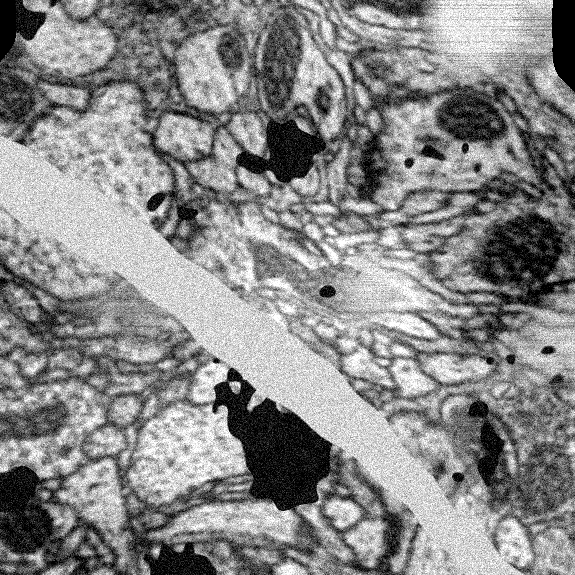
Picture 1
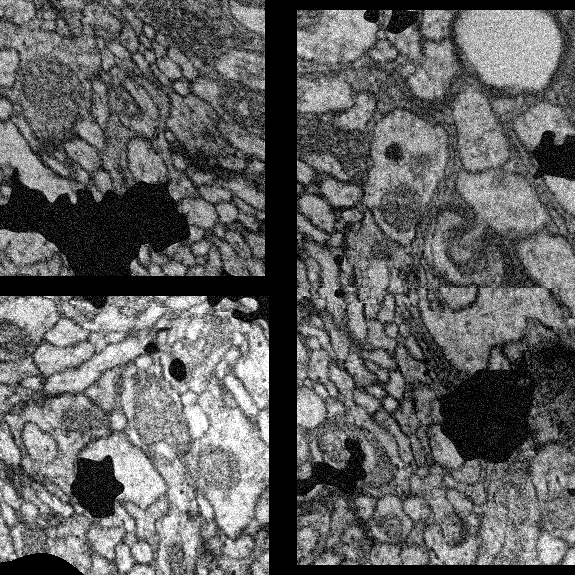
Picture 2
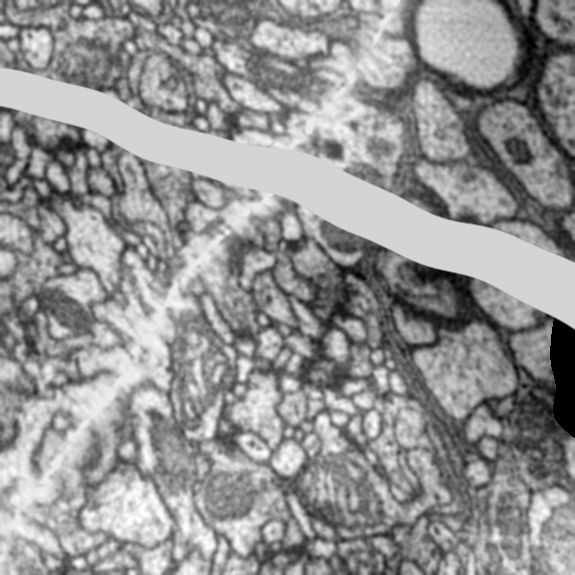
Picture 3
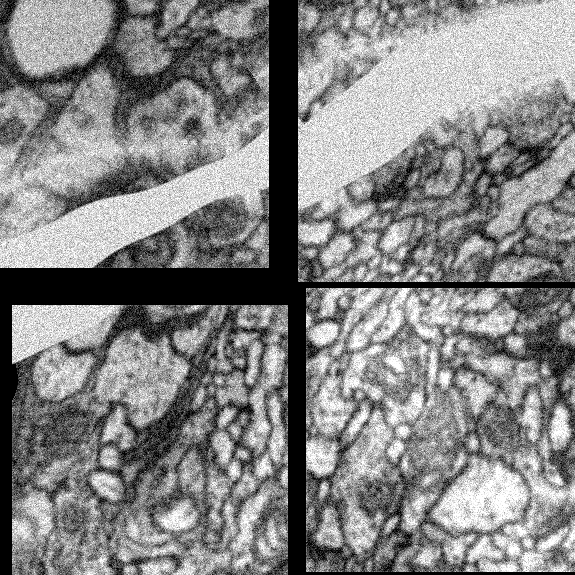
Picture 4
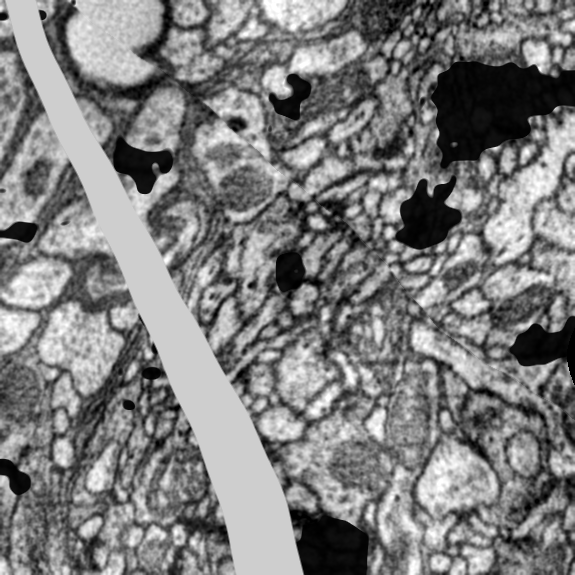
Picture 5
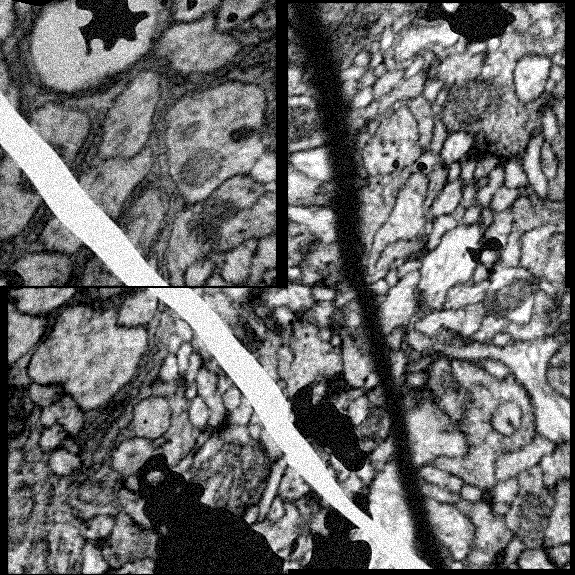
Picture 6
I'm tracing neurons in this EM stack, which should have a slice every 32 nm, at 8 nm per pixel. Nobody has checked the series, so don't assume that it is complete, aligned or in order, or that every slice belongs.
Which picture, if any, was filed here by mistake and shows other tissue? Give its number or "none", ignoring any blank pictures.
1

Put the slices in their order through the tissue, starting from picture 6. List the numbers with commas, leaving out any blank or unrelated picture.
6, 3, 5, 2, 4

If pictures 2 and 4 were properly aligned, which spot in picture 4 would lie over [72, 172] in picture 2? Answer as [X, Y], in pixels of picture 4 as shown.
[515, 170]

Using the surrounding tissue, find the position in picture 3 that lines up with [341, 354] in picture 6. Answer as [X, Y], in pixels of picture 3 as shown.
[221, 407]

